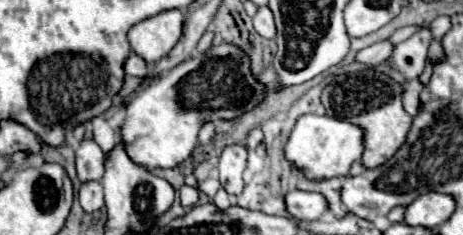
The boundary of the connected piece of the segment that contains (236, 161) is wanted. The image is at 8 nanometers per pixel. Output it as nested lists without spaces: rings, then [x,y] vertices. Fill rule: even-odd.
[[[227,146],[219,158],[219,180],[221,186],[229,194],[241,194],[243,190],[243,170],[247,164],[247,148],[245,146]]]

